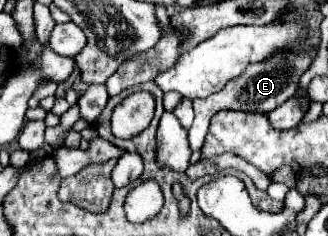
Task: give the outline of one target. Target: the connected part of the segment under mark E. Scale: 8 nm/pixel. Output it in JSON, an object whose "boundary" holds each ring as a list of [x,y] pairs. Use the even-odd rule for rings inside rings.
{"boundary":[[[306,49],[302,51],[290,51],[290,55],[274,55],[274,59],[266,59],[266,63],[256,63],[254,67],[246,67],[246,73],[242,73],[238,79],[232,79],[222,91],[206,97],[206,99],[194,99],[194,113],[196,121],[192,123],[188,131],[188,143],[192,151],[198,151],[204,143],[204,135],[208,133],[210,117],[220,109],[240,109],[240,111],[258,111],[258,113],[270,113],[278,105],[282,105],[286,99],[290,99],[298,89],[298,79],[302,73],[308,71],[312,63],[312,57]]]}

